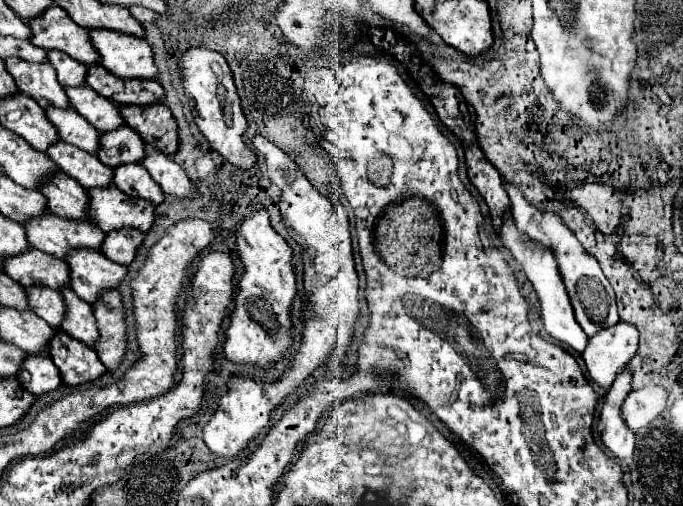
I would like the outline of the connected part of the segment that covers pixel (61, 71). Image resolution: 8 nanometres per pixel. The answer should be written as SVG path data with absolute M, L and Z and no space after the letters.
M48 50L48 60L58 72L58 82L62 86L86 86L86 74L88 66L82 62L76 62L64 52Z

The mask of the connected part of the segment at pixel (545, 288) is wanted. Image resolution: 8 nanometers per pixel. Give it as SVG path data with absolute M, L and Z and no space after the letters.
M506 216L506 224L502 226L502 242L504 246L510 250L510 254L514 256L514 260L522 266L524 274L528 276L528 280L532 282L538 300L540 300L540 314L542 314L542 324L544 330L558 340L560 344L572 348L574 352L582 354L588 342L588 336L584 334L584 330L580 328L580 324L574 320L574 312L572 306L568 302L568 294L564 290L564 282L560 282L560 274L556 270L556 260L552 258L552 252L546 250L546 246L536 246L536 242L532 242L530 238L524 238L524 234L520 234L514 226L512 226L512 216Z

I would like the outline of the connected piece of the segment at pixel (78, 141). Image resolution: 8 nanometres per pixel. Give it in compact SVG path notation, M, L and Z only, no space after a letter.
M46 108L48 120L60 132L60 138L84 152L96 154L100 150L100 132L92 128L90 122L80 118L76 110L62 110L62 108Z

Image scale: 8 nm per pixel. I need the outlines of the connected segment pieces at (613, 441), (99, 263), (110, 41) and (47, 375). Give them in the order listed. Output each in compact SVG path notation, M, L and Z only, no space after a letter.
M624 370L624 374L620 374L620 378L616 378L612 388L606 392L602 412L596 424L596 430L604 446L618 460L624 460L624 462L630 462L634 452L634 434L620 418L620 404L624 402L628 392L630 392L630 372Z
M78 250L68 258L70 266L70 288L88 302L90 306L102 298L108 290L118 290L120 282L126 278L126 266L108 260L96 250Z
M98 30L96 34L90 34L90 38L108 72L118 78L156 78L158 66L154 62L154 50L144 40L128 38L128 34L116 34L112 30Z
M26 356L22 372L18 374L18 380L22 382L24 390L28 390L34 396L42 396L52 390L58 390L62 384L60 370L54 366L50 356L44 356L44 358Z

